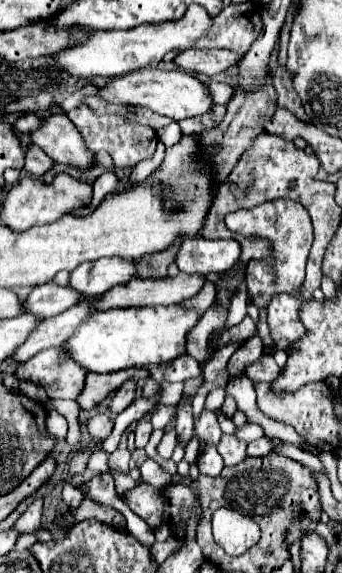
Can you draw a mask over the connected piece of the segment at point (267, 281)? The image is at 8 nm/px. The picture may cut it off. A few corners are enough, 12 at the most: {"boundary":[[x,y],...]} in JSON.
{"boundary":[[293,199],[225,217],[229,231],[265,239],[273,261],[249,261],[247,301],[265,309],[297,295],[313,227]]}

